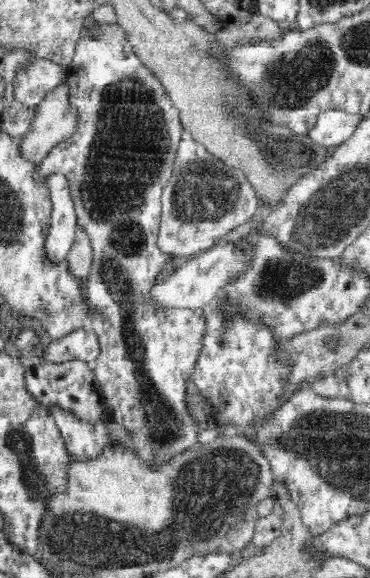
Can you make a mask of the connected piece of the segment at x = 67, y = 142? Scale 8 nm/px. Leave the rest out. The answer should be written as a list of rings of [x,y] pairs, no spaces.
[[[99,23],[99,26],[101,26],[101,38],[99,40],[91,40],[90,36],[88,36],[88,28],[86,28],[86,25],[84,26],[84,34],[77,44],[76,54],[73,56],[72,64],[66,73],[67,83],[70,88],[68,101],[70,102],[70,106],[76,109],[77,114],[77,132],[71,135],[70,138],[58,142],[52,148],[51,152],[39,164],[34,166],[34,177],[37,180],[47,181],[49,176],[60,174],[66,178],[67,190],[74,204],[78,230],[82,230],[90,238],[93,251],[93,260],[88,281],[85,284],[85,293],[89,303],[95,307],[95,314],[93,314],[93,321],[90,325],[99,341],[98,356],[93,361],[95,376],[101,385],[102,393],[107,404],[109,422],[115,422],[115,424],[121,424],[121,426],[127,428],[129,449],[142,464],[153,468],[153,466],[164,466],[165,462],[171,462],[179,454],[185,454],[187,450],[195,448],[197,444],[200,444],[199,430],[202,430],[199,422],[195,420],[193,412],[189,410],[186,396],[187,382],[191,380],[195,372],[195,366],[197,366],[197,360],[199,360],[199,354],[203,350],[203,342],[206,336],[205,328],[207,328],[207,321],[205,321],[206,311],[204,309],[177,308],[154,310],[150,306],[150,300],[148,300],[150,288],[156,282],[160,281],[160,278],[176,264],[171,258],[166,258],[164,254],[159,252],[156,245],[156,236],[160,223],[160,212],[162,211],[161,194],[173,170],[173,158],[175,158],[176,148],[185,133],[180,124],[178,109],[174,107],[165,88],[157,81],[151,70],[145,67],[141,63],[141,59],[135,55],[133,47],[127,42],[125,31],[121,28],[121,25],[118,23]]]

